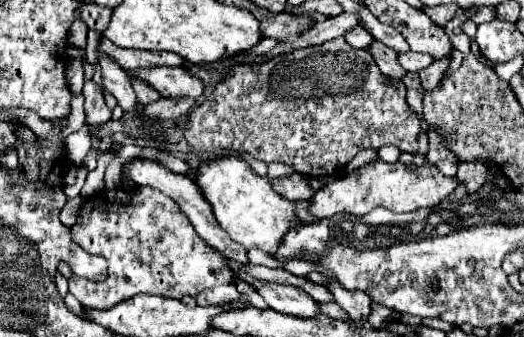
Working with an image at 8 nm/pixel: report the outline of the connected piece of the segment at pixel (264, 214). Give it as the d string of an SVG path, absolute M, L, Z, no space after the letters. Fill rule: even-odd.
M224 156L216 158L214 162L202 164L198 170L200 176L196 184L202 188L206 200L212 204L218 222L230 234L230 238L242 244L246 250L260 248L266 254L274 256L276 250L282 246L286 232L302 224L296 218L296 204L278 194L268 178L254 174L248 162L236 156Z

